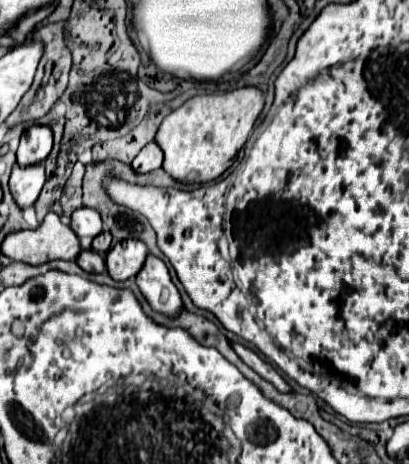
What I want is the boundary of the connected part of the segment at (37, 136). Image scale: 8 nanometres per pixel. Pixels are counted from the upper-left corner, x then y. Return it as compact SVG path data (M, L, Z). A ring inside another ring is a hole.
M32 126L20 140L18 166L34 166L48 158L52 150L52 132L48 126Z

